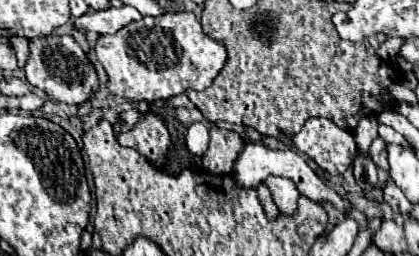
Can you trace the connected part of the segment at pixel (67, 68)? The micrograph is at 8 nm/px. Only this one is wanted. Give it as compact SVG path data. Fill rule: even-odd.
M50 34L44 38L30 38L30 56L24 66L26 80L44 90L50 100L66 104L82 104L98 90L98 74L90 64L80 44L70 34Z

